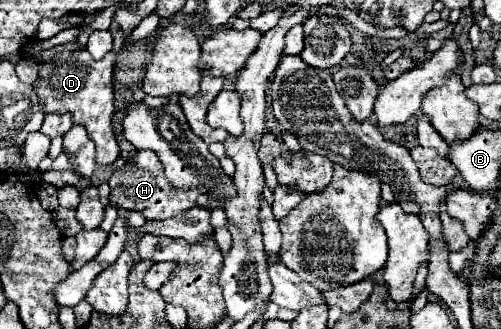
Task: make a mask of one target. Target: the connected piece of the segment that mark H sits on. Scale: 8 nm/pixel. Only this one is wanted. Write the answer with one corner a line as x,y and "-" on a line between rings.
138,150
134,158
123,169
119,169
111,175
109,187
111,187
111,203
117,209
143,211
145,219
175,217
175,215
191,209
195,205
197,197
201,193
205,193
205,189
173,189
173,185
169,185
167,177
163,173
161,161
150,150

